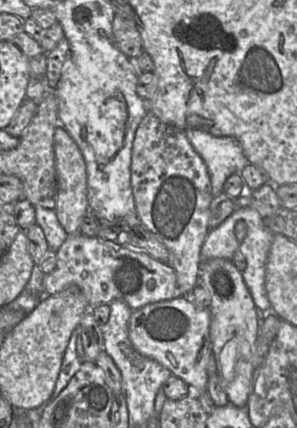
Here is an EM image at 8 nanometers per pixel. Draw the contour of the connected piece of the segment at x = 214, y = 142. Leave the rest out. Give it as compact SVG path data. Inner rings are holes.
M186 129L186 136L207 166L213 196L223 192L226 179L249 163L242 145L234 136L218 135L203 129Z

